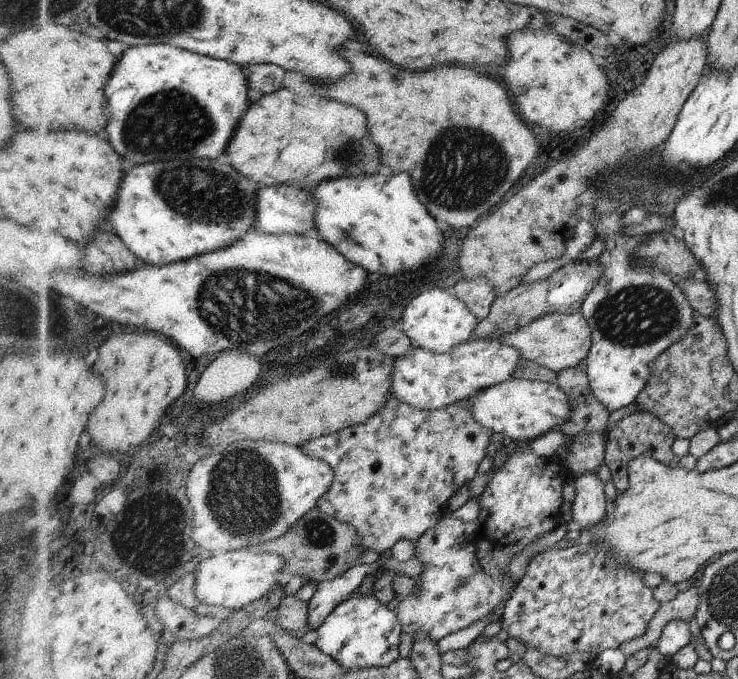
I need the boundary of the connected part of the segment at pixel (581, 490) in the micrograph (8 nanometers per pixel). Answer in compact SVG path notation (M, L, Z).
M584 473L574 479L575 501L572 516L580 524L581 530L596 527L606 516L606 496L602 482L596 473Z

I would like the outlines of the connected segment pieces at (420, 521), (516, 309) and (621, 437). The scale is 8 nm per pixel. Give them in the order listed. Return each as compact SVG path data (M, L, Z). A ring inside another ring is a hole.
M390 396L382 410L368 421L309 441L302 446L302 450L333 467L333 484L316 508L354 527L365 549L382 553L399 540L414 542L426 530L436 526L444 512L448 512L448 498L476 476L476 470L486 456L490 436L492 432L477 421L474 406L468 400L458 401L445 409L428 410L413 407L410 403ZM426 504L430 506L430 512L422 514Z
M598 259L574 260L558 268L547 279L518 285L503 297L496 297L489 315L481 319L474 333L478 339L499 339L530 324L540 316L552 313L568 315L581 308L586 295L596 286L603 275L603 264Z
M644 410L626 416L609 428L606 435L605 464L611 470L611 479L618 493L629 488L629 464L636 457L652 457L666 466L678 467L679 458L672 451L672 443L676 438L673 428L666 424L658 415Z

